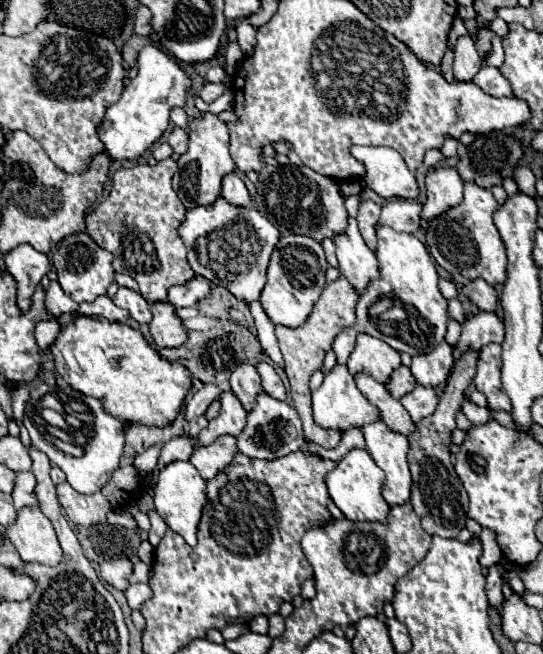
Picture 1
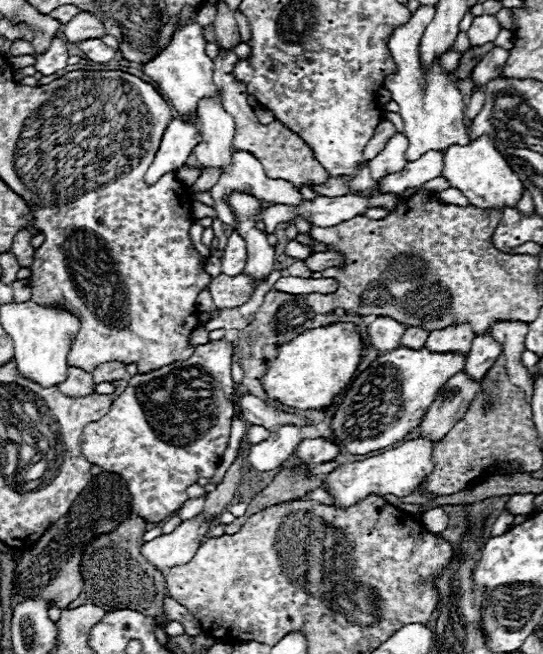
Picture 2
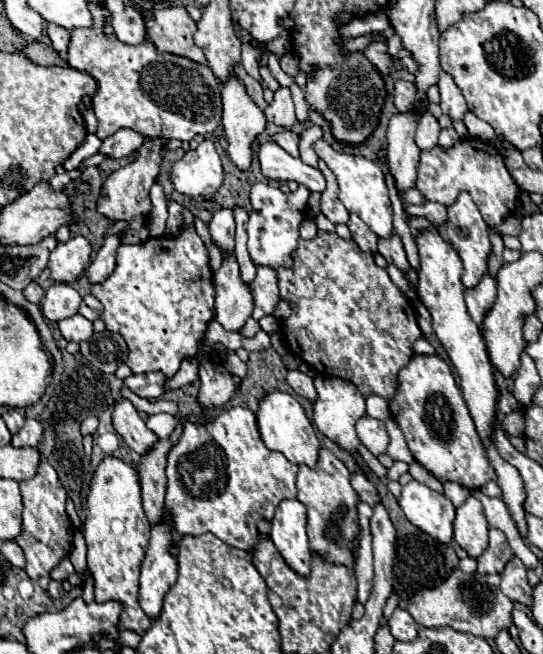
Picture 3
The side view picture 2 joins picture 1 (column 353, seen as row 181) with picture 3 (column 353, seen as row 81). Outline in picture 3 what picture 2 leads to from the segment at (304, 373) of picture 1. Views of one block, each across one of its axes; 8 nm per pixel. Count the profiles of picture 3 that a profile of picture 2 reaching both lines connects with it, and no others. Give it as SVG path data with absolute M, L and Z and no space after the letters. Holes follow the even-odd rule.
M350 214L348 228L350 228L350 232L352 232L354 242L356 242L364 252L376 254L376 240L378 240L378 236L374 236L374 232L370 232L370 228L366 228L366 224L364 224L358 216Z

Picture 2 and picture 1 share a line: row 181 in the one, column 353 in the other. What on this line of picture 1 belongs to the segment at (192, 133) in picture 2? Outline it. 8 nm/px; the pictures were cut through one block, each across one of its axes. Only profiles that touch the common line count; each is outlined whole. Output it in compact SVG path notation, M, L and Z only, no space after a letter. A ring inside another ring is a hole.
M352 146L350 154L364 166L362 184L374 190L380 198L404 198L414 200L418 196L418 184L414 174L406 168L402 156L392 148Z

